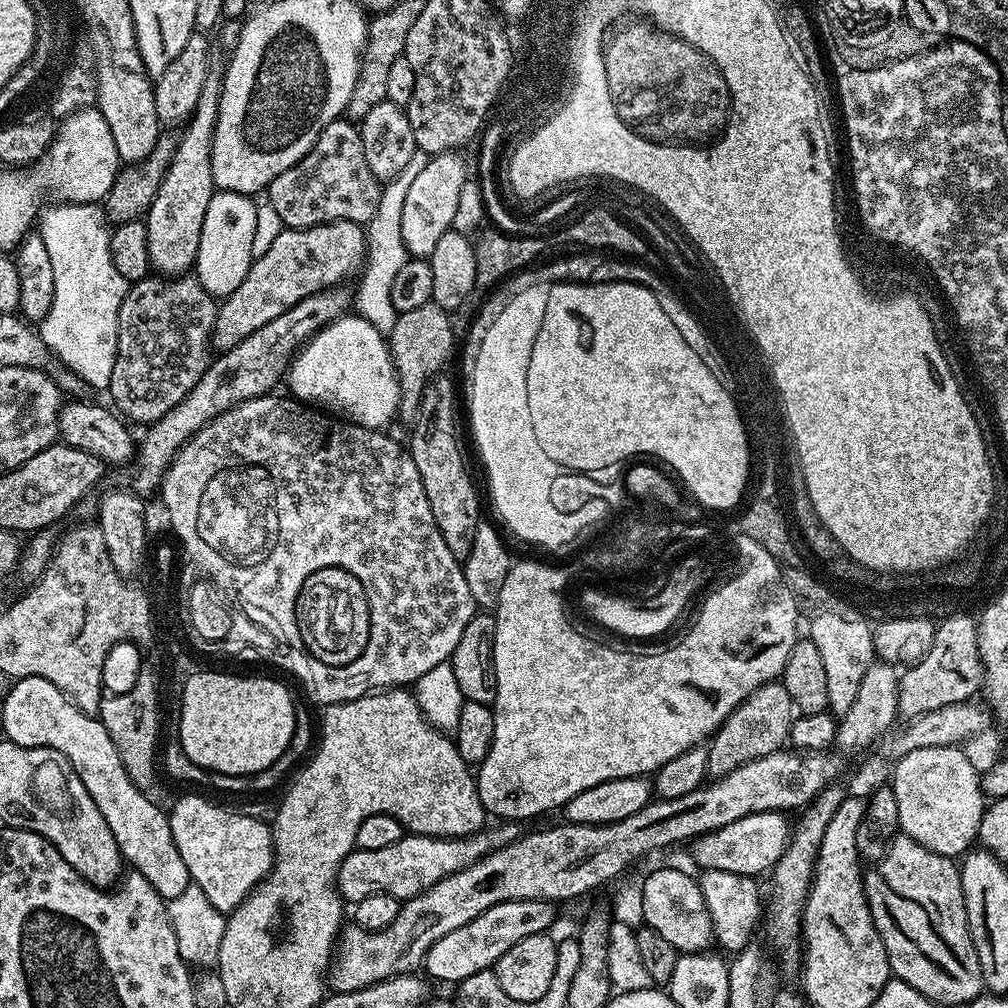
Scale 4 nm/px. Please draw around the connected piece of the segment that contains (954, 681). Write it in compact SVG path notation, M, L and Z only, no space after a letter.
M948 616L936 624L934 646L926 658L905 667L900 676L899 715L921 716L944 706L962 704L973 699L984 683L984 663L978 650L977 621L968 616Z

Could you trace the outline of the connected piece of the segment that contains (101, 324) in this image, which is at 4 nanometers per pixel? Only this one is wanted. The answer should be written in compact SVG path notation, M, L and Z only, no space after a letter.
M99 203L50 204L38 218L38 234L46 242L50 266L54 266L54 302L50 302L46 318L39 321L38 333L57 357L92 356L92 384L104 390L114 370L119 306L130 283L118 274L111 250L113 229Z

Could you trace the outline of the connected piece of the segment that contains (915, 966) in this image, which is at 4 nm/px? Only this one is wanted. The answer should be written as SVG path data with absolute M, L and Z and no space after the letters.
M898 834L888 845L884 857L864 872L864 893L870 906L870 914L874 918L874 926L882 938L882 946L886 946L888 966L895 979L906 982L911 988L918 990L918 994L938 1006L967 1006L981 995L984 979L978 966L978 950L974 950L966 918L960 869L953 857L934 854L934 850L926 850L926 846L914 842L914 838Z

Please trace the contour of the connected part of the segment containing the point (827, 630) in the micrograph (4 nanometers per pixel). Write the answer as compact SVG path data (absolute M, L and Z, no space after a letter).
M843 611L830 613L817 612L811 617L807 635L818 646L822 654L822 662L826 669L826 694L828 708L833 713L843 714L850 710L854 697L858 694L858 686L862 686L862 678L866 670L877 659L872 641L873 625L863 615L843 616Z

